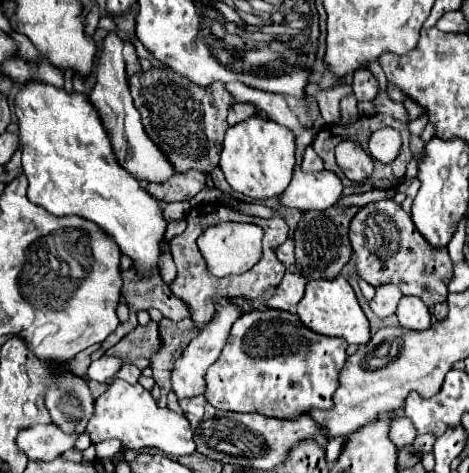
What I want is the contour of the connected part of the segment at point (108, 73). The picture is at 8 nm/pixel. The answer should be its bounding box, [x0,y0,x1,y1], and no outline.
[89,33,175,183]

